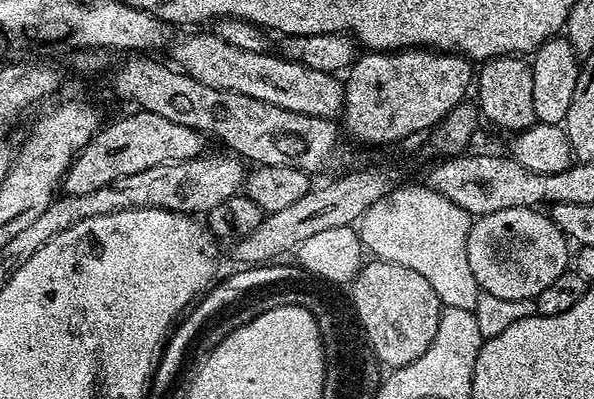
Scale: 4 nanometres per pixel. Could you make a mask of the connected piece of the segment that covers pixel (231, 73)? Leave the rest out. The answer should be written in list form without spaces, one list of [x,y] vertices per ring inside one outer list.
[[[195,31],[192,37],[179,37],[171,45],[170,64],[179,72],[189,75],[193,79],[197,79],[197,83],[205,83],[205,87],[217,87],[221,91],[237,91],[237,95],[249,95],[249,99],[261,99],[261,103],[273,103],[273,107],[281,107],[285,111],[297,111],[305,115],[317,115],[318,117],[329,117],[332,119],[338,118],[343,112],[343,86],[344,82],[340,80],[334,73],[326,73],[325,71],[313,71],[313,67],[305,67],[296,61],[285,59],[282,55],[271,54],[271,51],[258,53],[257,51],[241,51],[241,47],[233,47],[233,43],[225,43],[225,39],[216,36],[213,31],[207,33],[199,33],[203,31]]]

